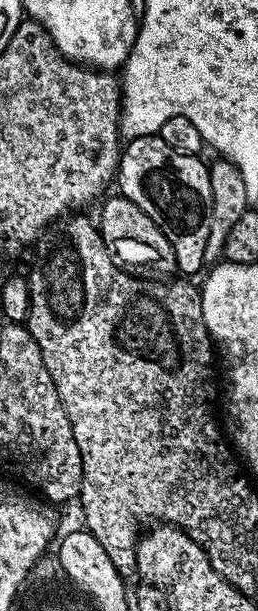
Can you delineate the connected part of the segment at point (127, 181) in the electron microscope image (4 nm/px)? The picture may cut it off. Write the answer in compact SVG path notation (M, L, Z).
M160 134L144 136L124 145L115 177L115 184L121 187L118 188L120 195L135 202L135 206L139 206L139 210L143 210L143 214L163 230L167 242L171 242L175 250L177 272L189 278L206 267L211 178L209 164L201 159L200 155L188 156L179 150L171 150Z

